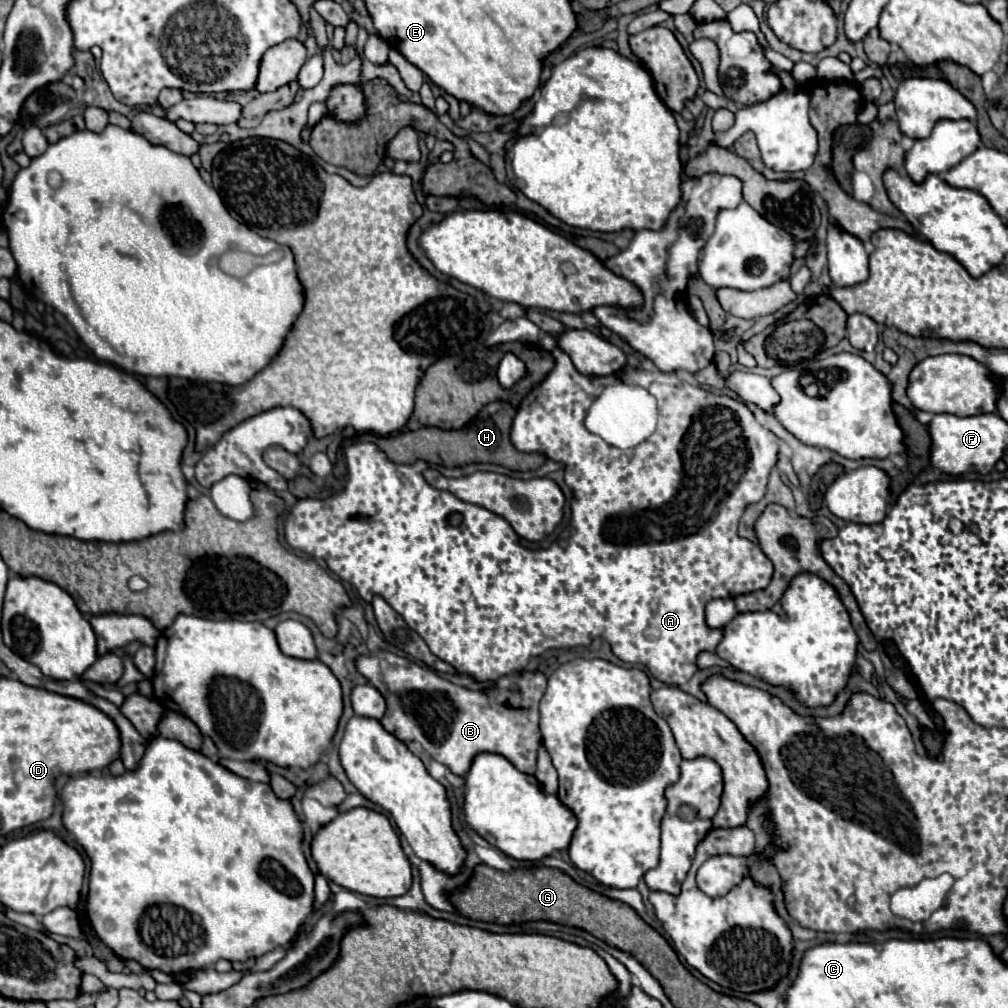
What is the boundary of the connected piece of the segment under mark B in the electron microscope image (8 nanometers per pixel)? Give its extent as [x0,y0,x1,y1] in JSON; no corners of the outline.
[358,652,547,774]

